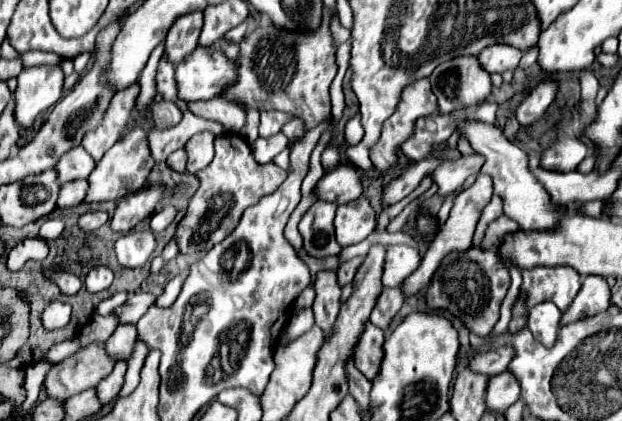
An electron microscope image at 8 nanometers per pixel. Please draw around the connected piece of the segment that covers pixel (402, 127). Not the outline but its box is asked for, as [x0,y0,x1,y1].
[370,79,438,173]

